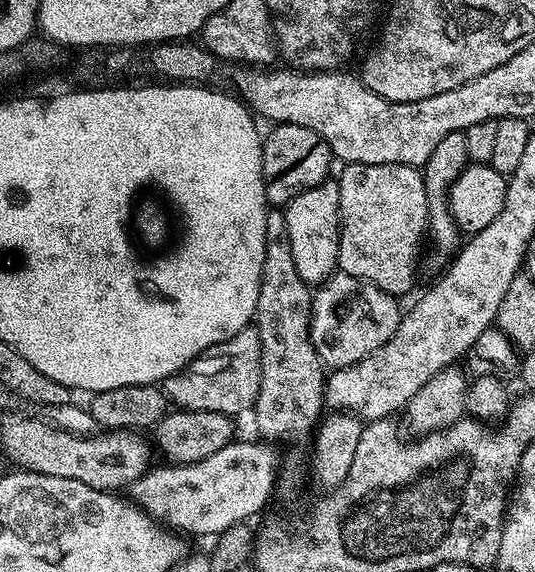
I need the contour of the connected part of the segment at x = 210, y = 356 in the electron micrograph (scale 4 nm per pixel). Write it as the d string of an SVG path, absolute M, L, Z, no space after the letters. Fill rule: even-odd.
M245 326L236 336L197 354L182 370L161 383L160 389L179 410L220 412L239 416L253 407L260 392L260 336L258 327Z

